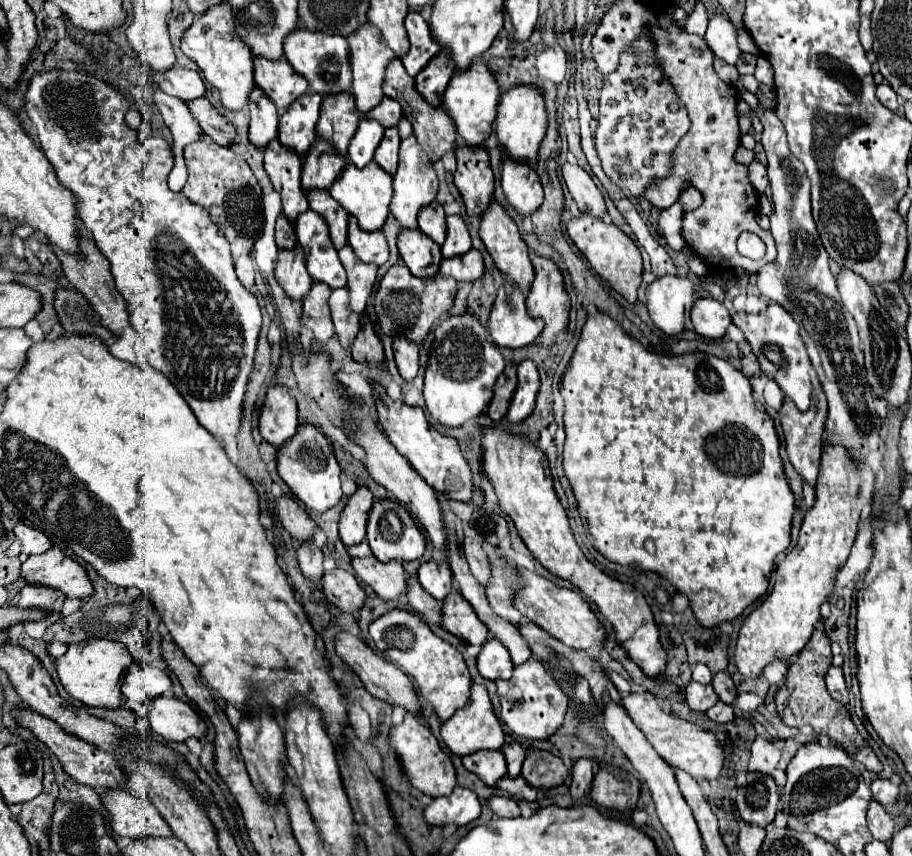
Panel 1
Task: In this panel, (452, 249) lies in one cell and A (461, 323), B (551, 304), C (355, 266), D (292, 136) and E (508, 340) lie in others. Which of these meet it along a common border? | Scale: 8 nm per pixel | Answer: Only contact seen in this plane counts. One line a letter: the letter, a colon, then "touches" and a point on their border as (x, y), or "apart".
A: apart
B: apart
C: apart
D: apart
E: apart

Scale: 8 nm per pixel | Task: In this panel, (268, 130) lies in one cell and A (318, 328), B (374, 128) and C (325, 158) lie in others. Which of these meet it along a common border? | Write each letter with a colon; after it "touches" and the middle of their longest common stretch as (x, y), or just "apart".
A: apart
B: apart
C: apart

